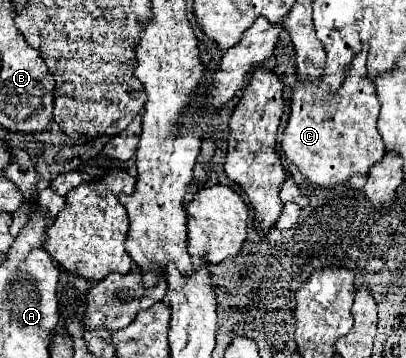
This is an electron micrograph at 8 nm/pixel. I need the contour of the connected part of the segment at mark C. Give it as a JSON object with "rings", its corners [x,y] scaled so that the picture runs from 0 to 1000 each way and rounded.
{"rings":[[[904,131],[869,159],[850,226],[830,254],[815,254],[796,221],[786,221],[786,232],[746,232],[736,221],[722,243],[717,321],[697,372],[697,422],[712,450],[786,522],[820,522],[874,483],[904,483],[909,466],[948,433],[948,405],[929,366],[933,282],[899,170]]]}

